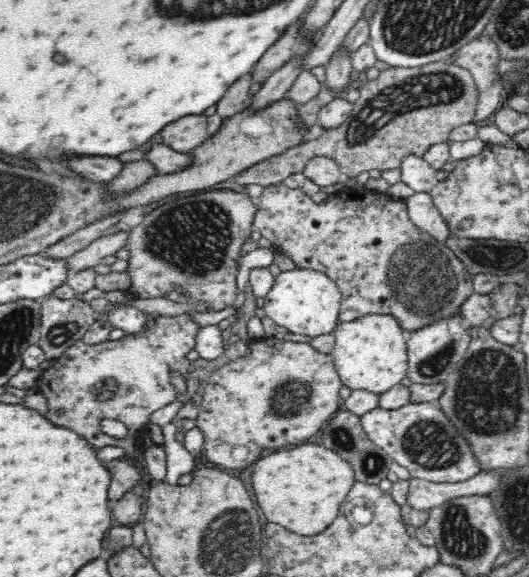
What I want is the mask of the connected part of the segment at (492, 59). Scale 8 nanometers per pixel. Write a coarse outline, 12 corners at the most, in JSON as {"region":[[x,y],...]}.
{"region":[[480,33],[450,64],[478,86],[472,123],[491,123],[506,86],[498,45]]}

